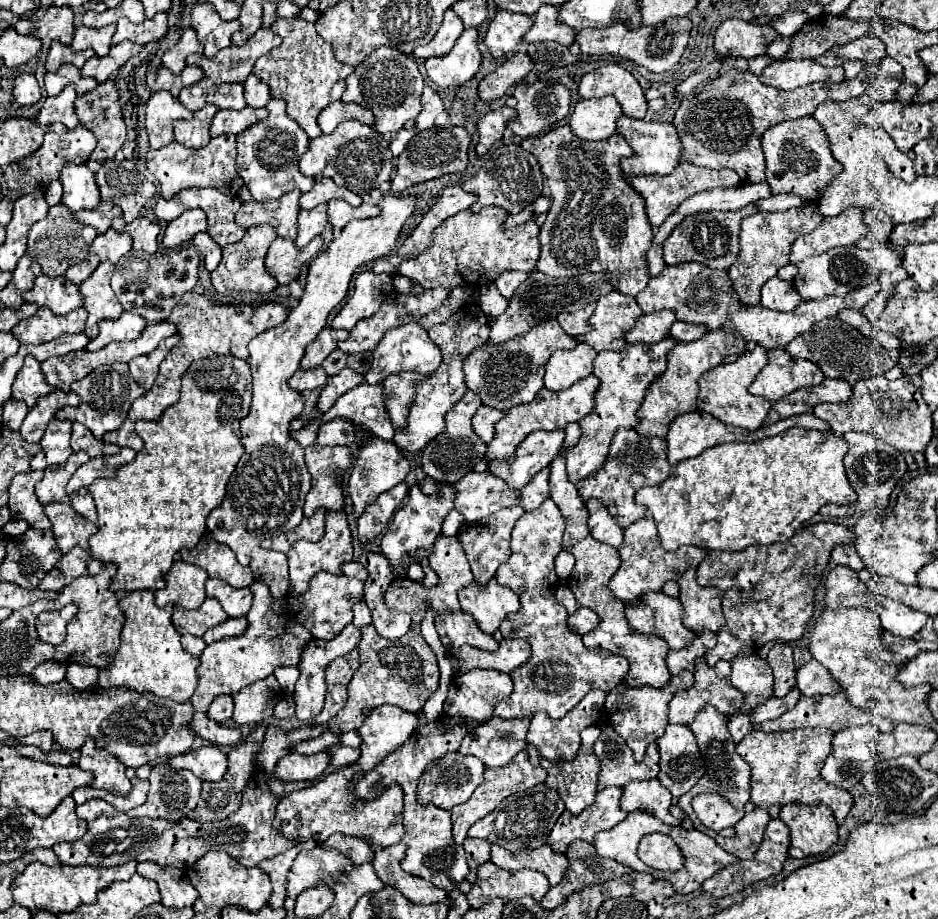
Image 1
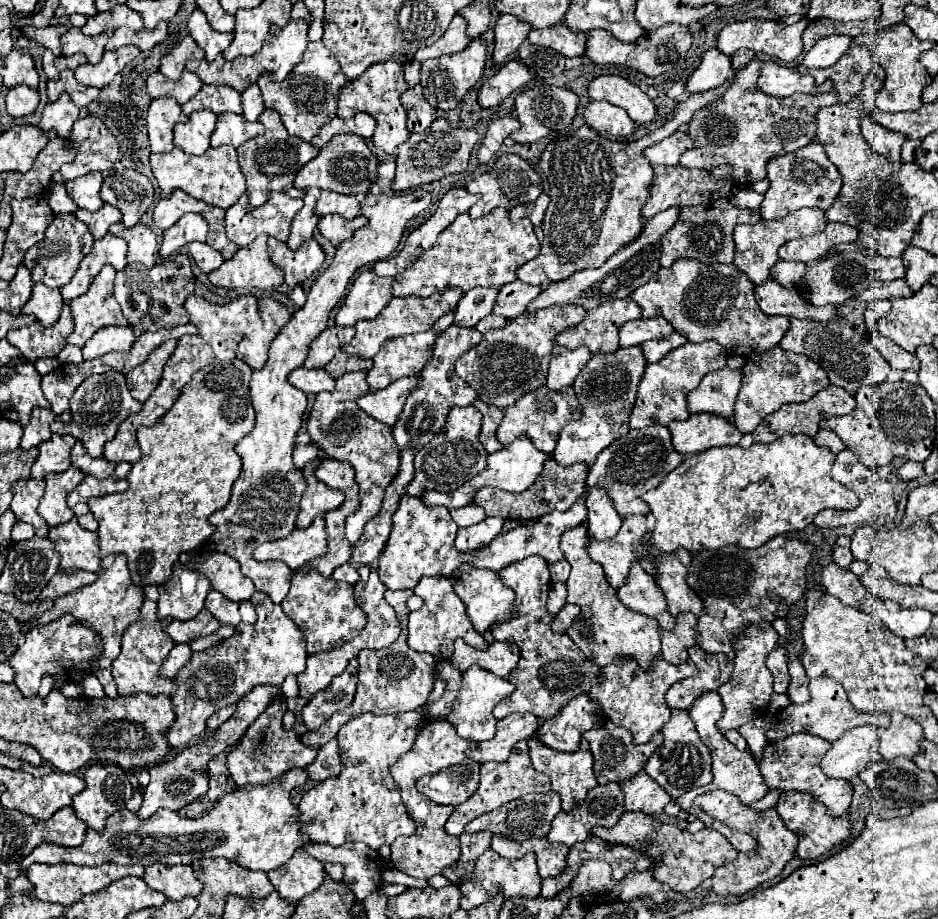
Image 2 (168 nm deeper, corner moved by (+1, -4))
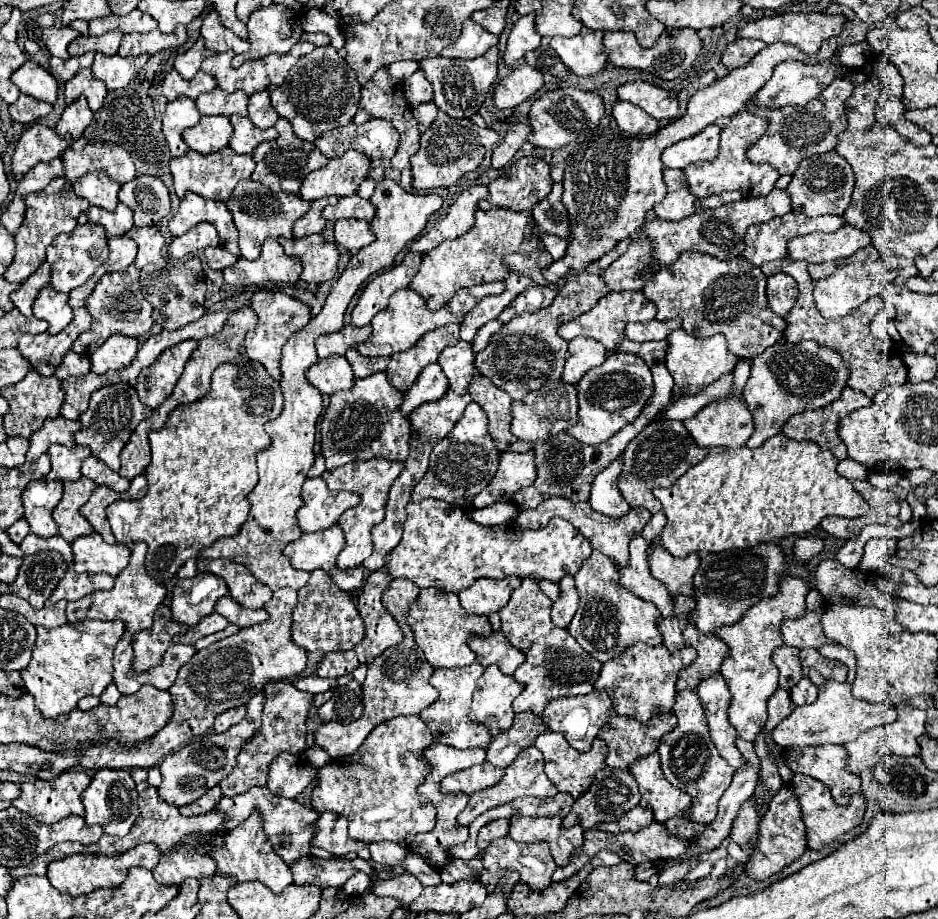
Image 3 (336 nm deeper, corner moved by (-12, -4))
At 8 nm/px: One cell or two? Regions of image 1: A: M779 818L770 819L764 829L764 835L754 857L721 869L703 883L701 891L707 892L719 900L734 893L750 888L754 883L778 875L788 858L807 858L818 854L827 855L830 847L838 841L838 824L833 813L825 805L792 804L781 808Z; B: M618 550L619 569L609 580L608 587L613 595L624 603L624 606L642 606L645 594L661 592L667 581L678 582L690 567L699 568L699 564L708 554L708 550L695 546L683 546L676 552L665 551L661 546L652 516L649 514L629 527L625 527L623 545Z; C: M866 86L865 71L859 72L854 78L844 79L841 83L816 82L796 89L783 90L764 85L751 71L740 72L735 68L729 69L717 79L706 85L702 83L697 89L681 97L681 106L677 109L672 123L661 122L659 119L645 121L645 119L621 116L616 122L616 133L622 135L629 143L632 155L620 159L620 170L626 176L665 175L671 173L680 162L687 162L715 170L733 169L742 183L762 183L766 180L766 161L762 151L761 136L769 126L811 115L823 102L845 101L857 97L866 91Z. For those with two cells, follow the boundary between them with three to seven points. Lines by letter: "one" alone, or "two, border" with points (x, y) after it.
A: two, border (780, 817), (780, 820), (788, 829), (788, 857)
B: one
C: two, border (672, 123), (681, 144), (680, 161)

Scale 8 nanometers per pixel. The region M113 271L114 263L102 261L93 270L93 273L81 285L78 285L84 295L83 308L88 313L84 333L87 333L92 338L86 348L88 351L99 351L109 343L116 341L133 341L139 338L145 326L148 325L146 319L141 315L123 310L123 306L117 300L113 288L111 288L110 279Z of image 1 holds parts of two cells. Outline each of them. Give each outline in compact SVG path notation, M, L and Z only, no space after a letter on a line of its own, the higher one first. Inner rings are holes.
M102 261L93 273L78 285L84 295L83 308L88 313L84 333L91 338L98 335L101 320L117 319L123 313L123 306L110 284L113 271L114 263Z
M123 310L117 319L103 319L99 324L99 333L92 338L86 349L99 351L101 348L116 341L133 341L141 335L147 326L147 321L141 315Z

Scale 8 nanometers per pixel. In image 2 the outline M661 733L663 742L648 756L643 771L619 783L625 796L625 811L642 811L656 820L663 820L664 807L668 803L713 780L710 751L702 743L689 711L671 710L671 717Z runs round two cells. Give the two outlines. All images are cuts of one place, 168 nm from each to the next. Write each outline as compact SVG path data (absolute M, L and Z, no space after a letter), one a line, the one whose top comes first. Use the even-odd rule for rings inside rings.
M671 710L671 717L662 727L661 733L663 742L660 748L648 756L648 762L643 769L649 778L653 779L653 782L658 783L673 800L691 789L712 782L711 754L708 747L702 743L689 711Z
M644 770L619 785L625 796L625 811L642 811L653 819L663 820L664 807L674 801Z

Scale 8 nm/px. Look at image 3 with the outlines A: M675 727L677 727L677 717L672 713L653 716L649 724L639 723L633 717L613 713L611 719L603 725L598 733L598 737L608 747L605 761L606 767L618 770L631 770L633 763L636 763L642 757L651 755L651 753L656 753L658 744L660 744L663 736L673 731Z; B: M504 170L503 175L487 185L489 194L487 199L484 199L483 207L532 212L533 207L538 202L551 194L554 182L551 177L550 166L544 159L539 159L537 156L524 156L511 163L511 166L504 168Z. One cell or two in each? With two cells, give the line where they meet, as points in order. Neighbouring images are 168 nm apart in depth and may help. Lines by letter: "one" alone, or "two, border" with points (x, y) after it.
A: one
B: one

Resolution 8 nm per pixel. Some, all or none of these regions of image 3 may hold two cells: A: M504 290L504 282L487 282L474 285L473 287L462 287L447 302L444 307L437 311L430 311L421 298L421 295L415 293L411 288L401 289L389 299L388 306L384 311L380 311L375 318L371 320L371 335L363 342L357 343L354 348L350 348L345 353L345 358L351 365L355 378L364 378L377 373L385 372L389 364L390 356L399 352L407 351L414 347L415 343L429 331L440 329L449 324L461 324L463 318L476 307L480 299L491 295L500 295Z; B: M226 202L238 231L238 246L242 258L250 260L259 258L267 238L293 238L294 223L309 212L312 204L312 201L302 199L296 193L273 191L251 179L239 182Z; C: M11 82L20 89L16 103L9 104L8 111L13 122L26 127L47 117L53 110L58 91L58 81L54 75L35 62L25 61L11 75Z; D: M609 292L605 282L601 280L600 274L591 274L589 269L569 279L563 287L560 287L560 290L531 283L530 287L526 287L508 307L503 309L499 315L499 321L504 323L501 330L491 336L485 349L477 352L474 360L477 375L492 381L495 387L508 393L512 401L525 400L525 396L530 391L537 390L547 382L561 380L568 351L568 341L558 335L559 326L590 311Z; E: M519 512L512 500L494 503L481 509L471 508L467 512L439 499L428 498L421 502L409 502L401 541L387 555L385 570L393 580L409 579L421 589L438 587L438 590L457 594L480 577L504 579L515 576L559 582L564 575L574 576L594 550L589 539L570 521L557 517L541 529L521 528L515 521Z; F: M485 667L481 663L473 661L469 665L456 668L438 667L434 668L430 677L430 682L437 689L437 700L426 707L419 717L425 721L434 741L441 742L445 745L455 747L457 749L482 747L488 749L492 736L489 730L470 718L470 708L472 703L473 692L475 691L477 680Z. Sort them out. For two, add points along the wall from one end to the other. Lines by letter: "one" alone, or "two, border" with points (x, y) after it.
A: two, border (353, 348), (365, 356), (389, 356)
B: one
C: two, border (20, 94), (29, 94), (51, 104)
D: two, border (558, 290), (550, 305), (532, 312), (517, 314), (504, 323)
E: two, border (466, 512), (465, 515), (467, 517), (487, 526), (514, 521)
F: one

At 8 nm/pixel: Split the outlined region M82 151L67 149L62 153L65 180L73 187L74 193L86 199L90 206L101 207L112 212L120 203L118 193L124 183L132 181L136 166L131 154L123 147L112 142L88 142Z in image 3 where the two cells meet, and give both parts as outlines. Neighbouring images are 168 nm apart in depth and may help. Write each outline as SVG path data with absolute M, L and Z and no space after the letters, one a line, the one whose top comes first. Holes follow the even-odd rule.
M112 142L86 144L82 151L67 149L62 153L64 177L70 184L92 171L103 171L122 186L137 176L133 158L123 147Z
M92 171L72 183L74 193L82 199L86 199L90 206L101 207L112 212L120 203L118 193L122 185L119 185L103 171Z

